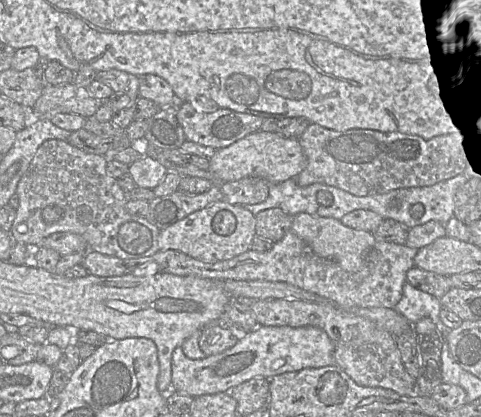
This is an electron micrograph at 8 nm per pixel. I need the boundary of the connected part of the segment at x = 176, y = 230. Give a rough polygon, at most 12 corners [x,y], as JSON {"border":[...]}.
{"border":[[217,201],[160,230],[203,262],[251,249],[255,216]]}

